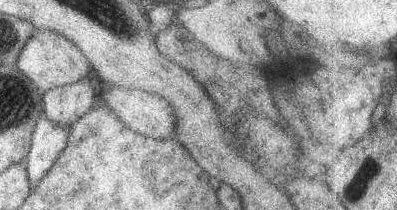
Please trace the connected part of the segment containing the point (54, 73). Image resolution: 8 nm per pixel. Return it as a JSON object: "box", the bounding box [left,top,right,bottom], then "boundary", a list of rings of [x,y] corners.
{"box":[16,28,91,94],"boundary":[[[35,28],[35,33],[31,35],[20,51],[20,56],[16,60],[16,68],[26,78],[29,78],[42,94],[44,91],[86,79],[91,64],[80,49],[67,38],[52,31]]]}

